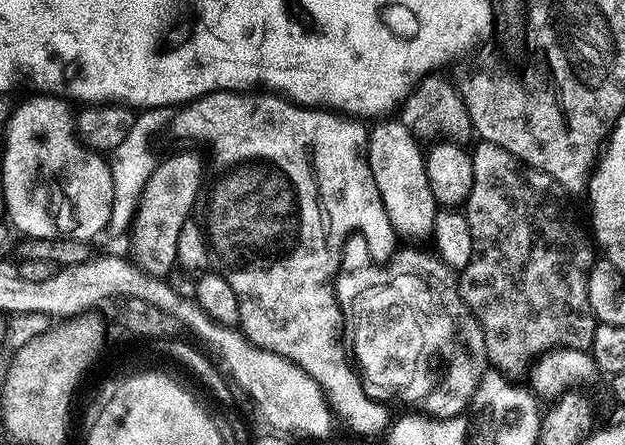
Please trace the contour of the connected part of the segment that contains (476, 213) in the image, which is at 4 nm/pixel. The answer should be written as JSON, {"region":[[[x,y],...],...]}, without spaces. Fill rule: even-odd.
{"region":[[[479,142],[476,145],[476,148],[473,148],[471,152],[473,190],[469,194],[465,205],[467,221],[473,234],[473,258],[469,262],[469,266],[462,268],[461,275],[457,280],[457,287],[459,297],[467,305],[468,312],[478,320],[481,326],[483,337],[485,338],[485,346],[487,347],[488,361],[498,371],[502,372],[504,376],[519,378],[515,376],[521,375],[522,372],[524,375],[532,361],[542,356],[544,352],[551,352],[555,348],[590,349],[597,321],[589,302],[589,274],[591,273],[591,267],[595,265],[597,259],[597,248],[593,243],[592,237],[585,231],[585,228],[585,233],[583,233],[583,228],[579,225],[578,218],[571,213],[571,208],[567,205],[567,200],[569,200],[568,193],[564,192],[561,185],[553,177],[541,170],[532,168],[530,164],[525,164],[523,161],[518,160],[513,154],[509,154],[509,150],[501,147],[500,144]]]}

